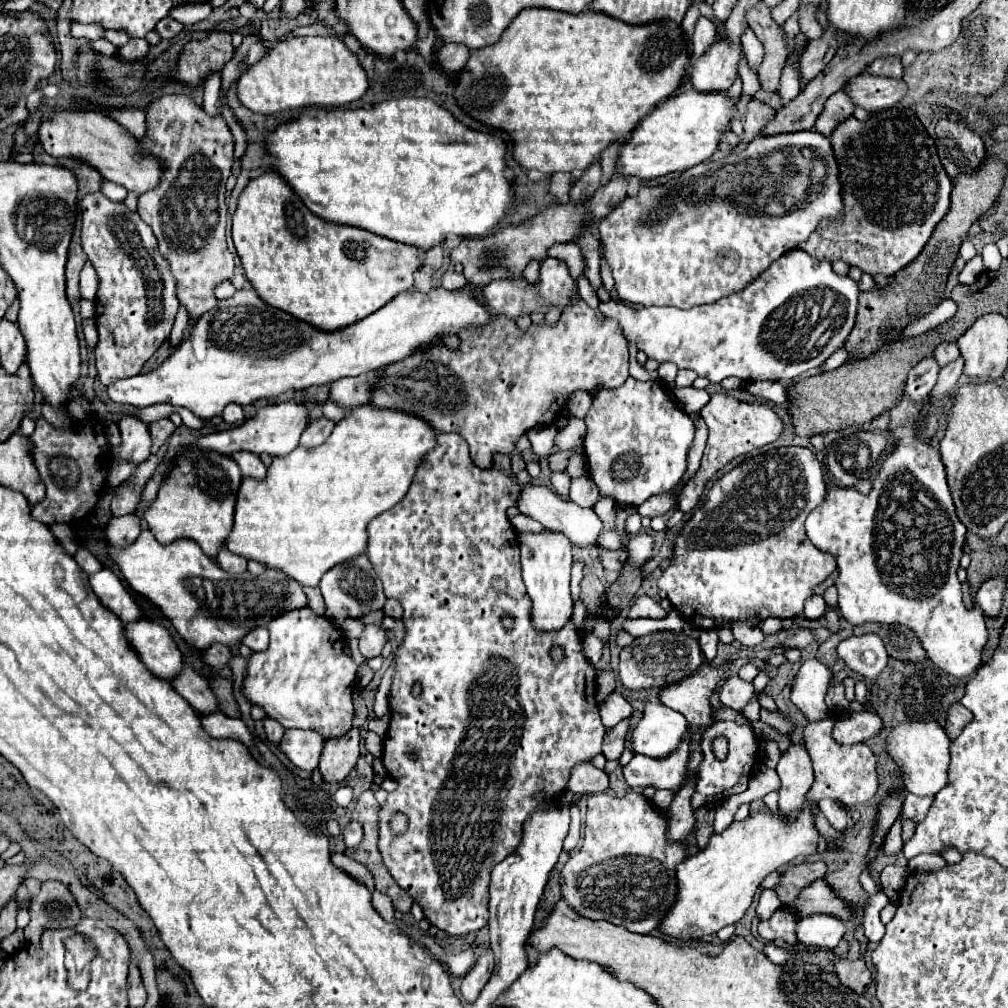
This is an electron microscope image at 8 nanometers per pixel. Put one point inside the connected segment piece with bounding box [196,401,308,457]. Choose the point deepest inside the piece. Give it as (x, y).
(274, 430)

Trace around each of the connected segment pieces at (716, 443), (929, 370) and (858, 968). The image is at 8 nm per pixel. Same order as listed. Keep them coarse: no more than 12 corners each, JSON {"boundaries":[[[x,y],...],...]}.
{"boundaries":[[[712,395],[700,469],[678,507],[692,513],[732,459],[776,441],[784,421],[764,403]],[[934,357],[922,359],[906,381],[904,395],[924,403],[938,377]],[[864,957],[838,959],[836,975],[844,987],[864,995],[870,973]]]}

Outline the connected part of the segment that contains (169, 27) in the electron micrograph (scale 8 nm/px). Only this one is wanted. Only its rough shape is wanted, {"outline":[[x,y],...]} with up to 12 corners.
{"outline":[[172,17],[156,23],[154,31],[162,39],[172,39],[182,31],[182,23]]}

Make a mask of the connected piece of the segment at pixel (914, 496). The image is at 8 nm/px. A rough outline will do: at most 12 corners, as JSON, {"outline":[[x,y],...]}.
{"outline":[[918,423],[870,495],[806,519],[852,625],[906,625],[968,679],[988,631],[956,577],[966,527]]}

